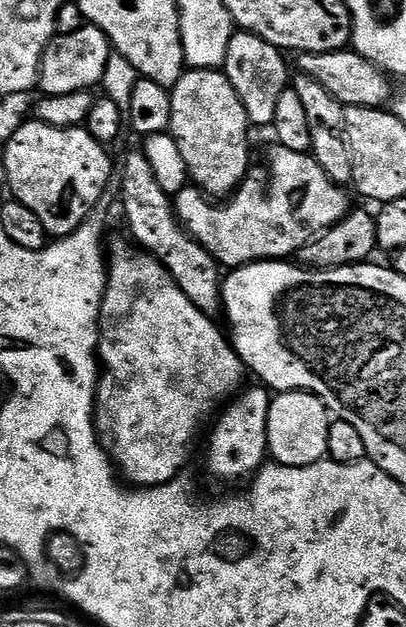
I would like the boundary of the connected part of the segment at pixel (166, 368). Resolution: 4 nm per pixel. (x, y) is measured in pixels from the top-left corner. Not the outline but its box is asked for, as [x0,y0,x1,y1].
[95,240,245,487]

